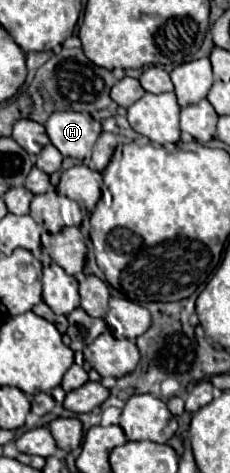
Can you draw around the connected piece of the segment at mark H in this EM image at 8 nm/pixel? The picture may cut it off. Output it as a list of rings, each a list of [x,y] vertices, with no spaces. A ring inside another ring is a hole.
[[[53,112],[45,130],[51,144],[63,156],[85,160],[101,134],[101,122],[85,112]]]

